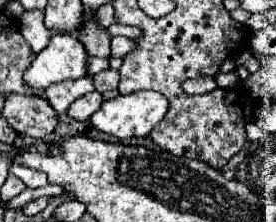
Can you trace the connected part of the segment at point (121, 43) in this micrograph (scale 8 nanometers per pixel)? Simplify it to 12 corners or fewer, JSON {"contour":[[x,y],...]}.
{"contour":[[124,36],[112,38],[112,56],[124,58],[136,44]]}

